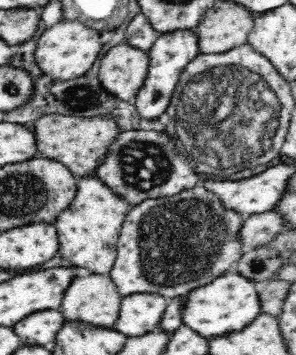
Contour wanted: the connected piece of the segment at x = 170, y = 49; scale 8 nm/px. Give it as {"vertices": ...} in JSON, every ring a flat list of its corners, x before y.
{"vertices":[[182,30,162,33,155,41,155,44,148,50,149,53,149,74,143,88,137,92,133,101,139,109,142,117,155,119,163,112,173,108,172,98,175,96,180,74,184,68,200,54,198,38,194,30]]}

